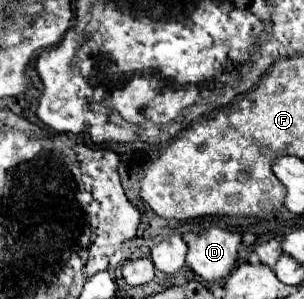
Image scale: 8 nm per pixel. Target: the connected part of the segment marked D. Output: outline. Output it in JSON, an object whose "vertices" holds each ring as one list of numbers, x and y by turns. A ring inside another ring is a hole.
{"vertices":[[218,225,184,233,184,241,188,243,188,265,206,281,226,277,238,259,240,239,240,233]]}

